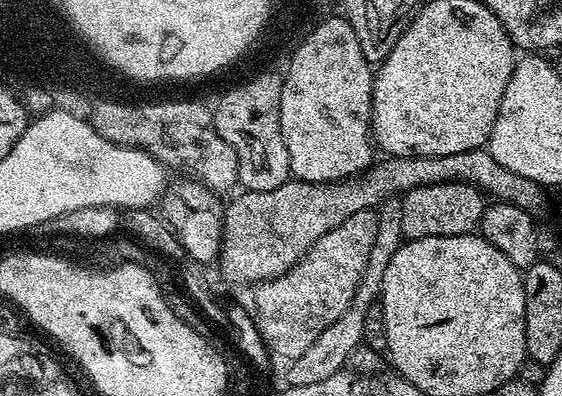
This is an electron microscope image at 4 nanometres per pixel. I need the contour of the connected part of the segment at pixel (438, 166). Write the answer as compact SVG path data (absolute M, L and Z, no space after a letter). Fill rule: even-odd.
M487 148L462 151L458 155L385 156L380 160L345 181L319 185L290 179L282 183L282 187L274 187L274 191L241 192L241 197L234 198L222 209L224 232L220 239L218 258L221 275L232 285L249 287L281 277L308 254L318 239L334 231L334 227L346 223L350 215L367 209L375 210L386 199L400 197L427 185L461 181L489 198L508 201L530 214L535 214L536 209L544 205L545 190L542 186L530 179L522 179L522 175L514 175L514 171L506 171L502 163L488 154Z

